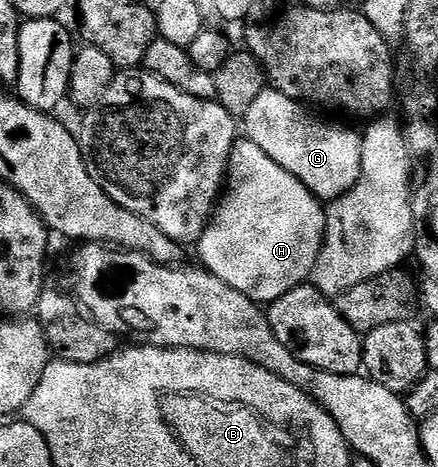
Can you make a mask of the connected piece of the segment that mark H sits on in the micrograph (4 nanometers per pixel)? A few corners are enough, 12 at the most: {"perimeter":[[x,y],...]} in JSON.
{"perimeter":[[235,139],[196,242],[251,300],[313,273],[326,208]]}

